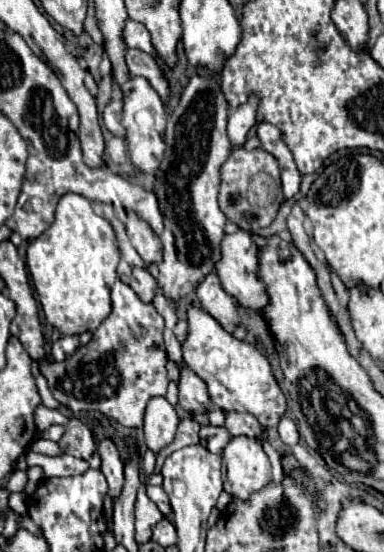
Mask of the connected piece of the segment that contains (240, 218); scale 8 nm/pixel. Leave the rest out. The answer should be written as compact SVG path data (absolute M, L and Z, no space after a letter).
M244 147L232 149L230 157L226 159L226 163L222 165L222 171L220 171L220 197L218 197L220 211L226 215L226 219L230 223L236 223L244 231L258 231L262 227L268 227L274 221L278 207L280 207L280 201L272 203L270 207L258 207L258 205L248 203L248 183L260 171L270 173L274 179L280 179L280 169L278 169L278 163L272 155L268 155L264 149L246 151Z

